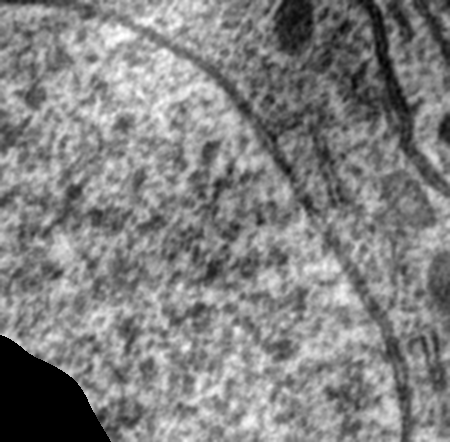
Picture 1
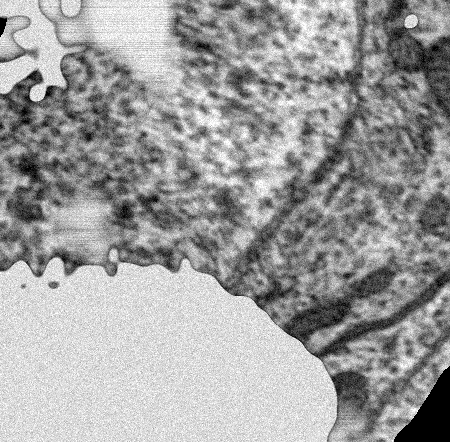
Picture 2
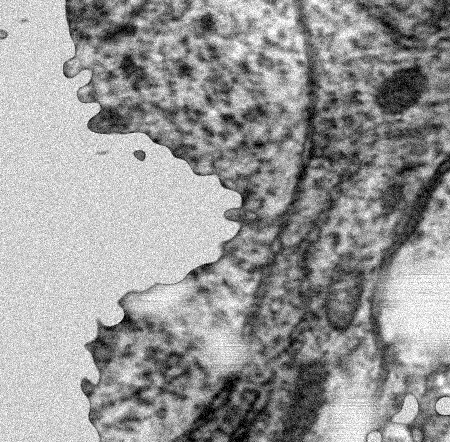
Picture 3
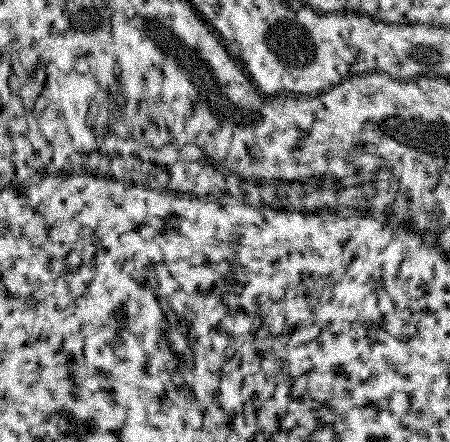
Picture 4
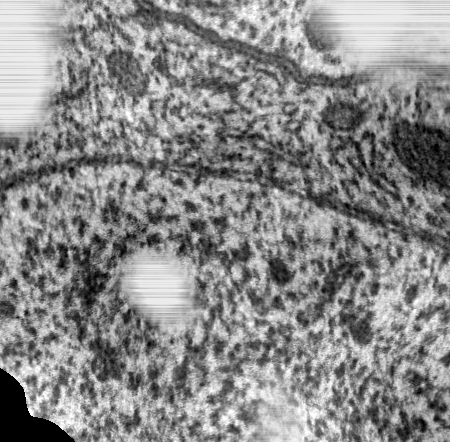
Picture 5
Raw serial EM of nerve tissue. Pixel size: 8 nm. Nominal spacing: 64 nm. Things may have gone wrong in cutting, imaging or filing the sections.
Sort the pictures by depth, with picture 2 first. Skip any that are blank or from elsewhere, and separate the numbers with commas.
2, 4, 5, 1, 3

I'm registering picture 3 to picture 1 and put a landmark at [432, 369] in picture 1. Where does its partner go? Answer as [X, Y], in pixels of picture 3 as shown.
[243, 422]

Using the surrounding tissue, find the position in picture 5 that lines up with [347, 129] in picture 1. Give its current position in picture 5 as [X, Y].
[248, 108]

